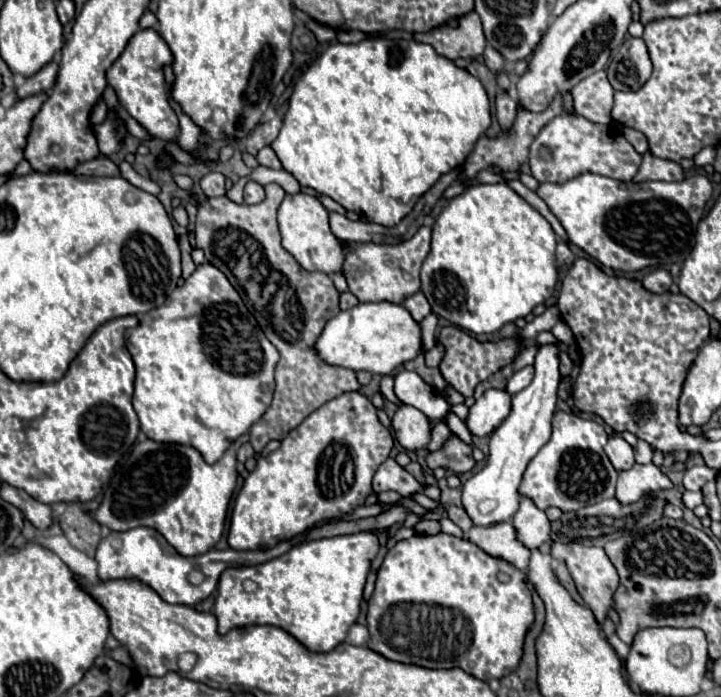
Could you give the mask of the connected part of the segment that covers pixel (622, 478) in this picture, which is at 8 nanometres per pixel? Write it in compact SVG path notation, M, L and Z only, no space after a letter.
M653 463L633 465L629 471L619 473L615 497L621 503L633 503L633 501L641 499L645 493L669 489L669 485L671 485L671 481L667 479L667 475L663 475L661 469L655 467Z

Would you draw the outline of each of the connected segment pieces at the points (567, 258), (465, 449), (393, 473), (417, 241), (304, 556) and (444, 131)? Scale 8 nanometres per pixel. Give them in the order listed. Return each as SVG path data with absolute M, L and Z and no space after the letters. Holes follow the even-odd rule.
M559 241L559 245L557 245L557 263L559 265L571 265L575 261L575 255L573 255L573 251L569 249L569 245L565 243L565 241Z
M451 437L439 451L429 453L427 465L431 469L445 467L447 471L453 471L453 473L465 473L465 471L471 471L477 463L471 455L471 445L465 445L459 437Z
M391 457L379 467L379 471L373 477L373 489L375 493L393 489L399 495L411 495L411 493L423 490L423 486L417 483L417 479L407 473L403 467L399 467Z
M423 225L411 239L401 245L375 245L375 243L352 243L347 249L343 275L347 279L349 291L359 301L391 301L403 303L407 297L421 289L419 269L429 253L431 227Z
M355 533L355 535L339 535L339 537L301 543L293 547L289 553L277 559L271 559L267 563L225 569L225 573L221 575L223 581L219 581L215 611L213 611L219 621L219 633L225 635L235 627L247 627L247 625L273 625L291 633L309 651L335 649L339 643L345 641L349 627L359 617L365 579L371 569L371 561L375 559L377 553L379 553L379 541L373 533ZM245 579L253 579L259 585L259 589L255 593L243 591Z
M363 39L361 43L351 43L351 45L343 45L343 43L331 45L301 75L301 79L297 81L293 95L289 99L289 109L285 113L279 137L271 143L271 147L277 153L283 169L289 171L299 181L301 187L311 187L317 193L329 195L339 205L343 205L347 211L357 213L365 221L373 221L379 225L397 225L403 217L407 217L413 211L419 197L423 193L427 193L439 181L441 175L457 169L459 165L463 165L467 161L475 143L487 131L489 125L491 125L491 105L489 105L489 97L487 97L487 91L483 89L481 81L477 77L473 77L469 71L459 69L451 59L437 55L431 45L417 43L413 39L411 41L405 41L405 39Z

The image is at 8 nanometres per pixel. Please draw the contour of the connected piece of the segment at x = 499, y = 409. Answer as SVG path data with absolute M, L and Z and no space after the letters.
M489 389L469 407L465 425L471 431L471 435L485 437L501 425L501 421L509 415L509 411L511 411L511 395L507 391Z

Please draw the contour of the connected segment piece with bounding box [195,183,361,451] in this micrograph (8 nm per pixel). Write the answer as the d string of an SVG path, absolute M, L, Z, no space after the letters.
M277 183L265 185L265 199L257 205L239 205L225 195L207 199L199 205L195 223L197 247L205 251L209 263L227 275L247 309L255 315L265 337L281 355L275 369L277 387L273 403L249 431L255 451L261 451L271 439L285 439L291 429L325 401L361 389L353 369L325 365L325 361L317 357L317 337L321 329L325 329L325 321L339 313L339 293L329 275L305 271L293 255L283 249L277 229L277 209L283 199L285 191Z

